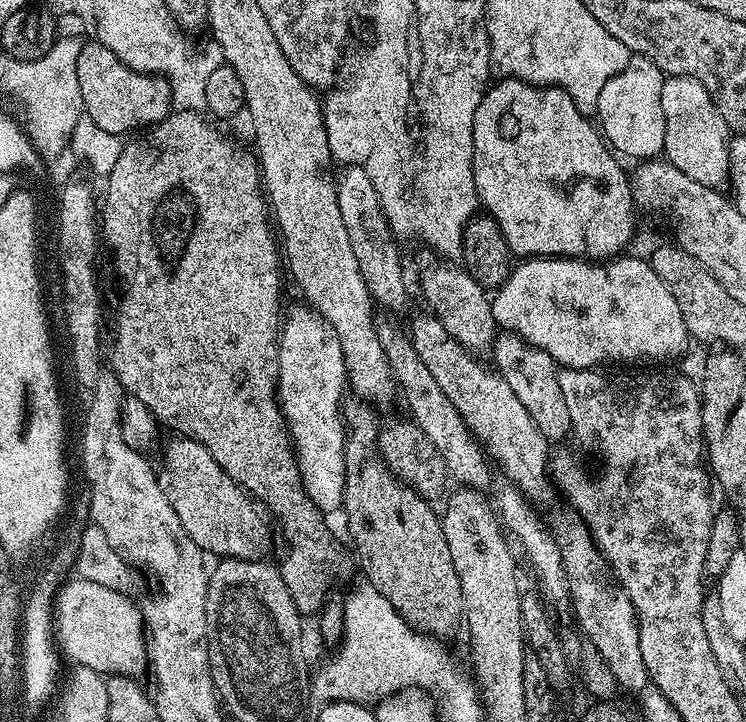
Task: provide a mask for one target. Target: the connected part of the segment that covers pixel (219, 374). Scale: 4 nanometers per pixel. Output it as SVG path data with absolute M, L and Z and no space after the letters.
M172 110L172 111L170 111L170 113L169 113L169 114L168 114L168 116L167 116L167 117L165 117L165 119L164 119L164 120L163 120L163 121L161 121L161 122L160 122L160 123L157 123L157 124L153 124L153 125L152 125L152 126L151 126L151 127L149 127L149 128L148 128L148 129L147 129L147 131L145 131L145 132L144 132L144 133L146 133L146 134L145 134L145 136L140 136L140 137L138 137L138 138L137 138L137 140L132 140L132 141L130 141L130 142L129 142L129 144L128 144L128 145L126 145L126 146L125 146L125 145L123 145L123 147L121 147L121 148L120 148L120 153L119 153L119 154L118 154L118 158L117 158L117 159L116 159L116 160L114 160L114 161L111 161L111 164L110 164L110 167L109 167L109 168L112 168L112 169L110 169L110 170L109 170L109 172L108 172L108 193L106 193L106 194L105 194L105 196L104 196L104 204L103 204L103 200L102 200L102 240L103 240L103 243L104 243L104 244L105 244L105 245L106 245L106 243L108 243L108 248L109 248L109 250L110 250L110 251L112 251L112 264L113 264L113 266L114 266L114 267L116 267L116 276L117 276L117 278L118 278L118 279L120 279L120 297L118 297L118 298L117 298L117 300L116 300L116 304L117 304L117 308L116 308L116 317L114 317L114 318L113 318L113 320L112 320L112 349L110 349L110 350L109 350L109 352L108 352L108 354L107 354L107 352L106 352L106 364L107 364L107 367L108 367L108 364L109 364L109 366L110 366L110 367L112 367L112 368L109 368L109 369L110 369L110 372L111 372L111 375L113 375L113 376L115 376L115 377L116 377L116 380L117 380L117 381L119 381L119 383L120 383L120 386L121 386L121 388L123 388L123 389L124 389L124 391L125 391L125 393L127 393L127 395L130 395L130 396L133 396L133 397L134 397L134 398L138 398L138 402L142 402L142 406L146 406L146 410L150 410L150 414L151 414L151 415L152 415L152 416L153 416L153 418L155 418L155 419L156 419L156 422L157 422L157 425L160 425L160 426L163 426L163 427L164 427L164 424L165 424L165 426L166 426L166 427L168 427L168 428L173 428L173 430L174 430L174 431L176 431L176 432L173 432L173 433L176 433L176 434L179 434L179 435L180 435L180 436L181 436L181 437L184 437L184 438L187 438L187 439L189 439L189 440L197 440L197 442L199 442L199 443L200 443L200 444L201 444L201 445L202 445L202 446L206 446L206 450L210 450L210 454L211 454L211 455L212 455L212 457L213 457L213 458L214 458L214 462L218 462L218 466L222 466L222 470L226 470L226 474L230 474L230 478L231 478L231 479L232 479L232 480L234 480L234 481L236 481L236 483L237 483L237 484L239 484L239 485L240 485L240 487L241 487L241 488L243 488L243 489L244 489L244 491L245 491L245 492L247 492L247 493L248 493L248 495L249 495L249 496L251 496L251 497L252 497L252 499L253 499L253 500L255 500L255 501L257 501L257 502L259 502L259 503L260 503L260 504L261 504L261 505L263 505L263 507L264 507L264 508L265 508L265 509L267 509L267 511L268 511L268 512L269 512L269 513L270 513L270 516L271 516L271 512L270 512L270 511L272 511L272 516L273 516L273 518L274 518L274 519L276 519L276 524L277 524L277 526L278 526L278 527L280 527L280 532L281 532L281 534L282 534L282 535L284 535L284 544L285 544L285 546L286 546L286 547L288 547L288 549L286 549L286 550L285 550L285 552L284 552L284 557L282 557L282 558L281 558L281 560L278 560L278 567L279 567L279 570L280 570L280 573L281 573L281 574L282 574L282 582L286 582L286 590L290 590L290 598L294 598L294 606L295 606L295 607L296 607L296 608L297 608L297 609L298 609L298 610L299 610L299 611L300 611L300 612L301 612L301 613L302 613L302 614L308 614L308 612L313 612L313 614L316 614L316 613L319 613L319 612L320 612L320 611L321 611L321 605L322 605L322 601L323 601L323 599L324 599L324 597L325 597L325 596L326 596L326 595L327 595L327 593L328 593L328 591L329 591L329 589L331 589L331 588L332 588L332 587L333 587L333 586L336 586L336 585L339 585L339 584L340 584L340 583L338 583L338 582L339 582L339 580L344 580L344 579L346 579L346 578L347 578L347 576L348 576L348 575L350 575L350 574L351 574L351 572L352 572L352 568L351 568L351 566L350 566L350 565L348 565L348 564L347 564L347 562L346 562L346 561L344 561L344 560L343 560L343 558L342 558L342 557L340 557L340 556L339 556L339 554L338 554L338 553L336 553L336 552L335 552L335 548L336 548L336 544L335 544L335 542L334 542L334 541L332 541L332 536L331 536L331 534L330 534L330 533L328 533L328 528L327 528L327 526L326 526L326 525L324 525L324 516L325 516L325 513L324 513L324 512L323 512L323 511L321 511L321 509L319 509L319 508L316 508L316 507L315 507L315 506L314 506L314 502L313 502L313 501L312 501L312 500L311 500L311 499L310 499L310 497L308 497L308 496L307 496L307 494L306 494L306 493L305 493L305 492L304 492L304 484L303 484L303 483L302 483L302 481L301 481L301 480L300 480L300 468L299 468L299 466L298 466L298 465L296 465L296 457L295 457L295 455L294 455L294 449L293 449L293 447L292 447L292 445L291 445L291 443L290 443L290 437L289 437L289 435L288 435L288 433L287 433L287 429L286 429L286 425L285 425L285 422L284 422L284 413L283 413L283 412L281 412L281 410L280 410L280 402L279 402L279 399L278 399L278 385L279 385L279 383L280 383L280 379L279 379L279 378L278 378L278 350L279 350L279 349L280 349L280 325L281 325L281 323L282 323L282 308L281 308L281 312L280 312L280 272L281 272L281 276L282 276L282 252L281 252L281 249L280 249L280 248L279 248L279 247L278 247L278 236L277 236L277 233L276 233L276 232L275 232L275 231L274 231L274 228L273 228L273 225L272 225L272 224L271 224L271 223L270 223L270 208L269 208L269 205L268 205L268 204L267 204L267 203L266 203L266 193L265 193L265 191L264 191L264 189L263 189L263 187L262 187L262 177L261 177L261 175L260 175L260 165L259 165L259 163L258 163L258 161L257 161L257 159L256 159L256 157L255 157L255 155L253 155L253 153L252 153L252 152L251 152L251 151L249 151L249 149L248 149L248 152L247 152L247 150L246 150L246 149L244 149L244 148L243 148L243 146L242 146L242 145L240 145L240 144L239 144L239 142L238 142L238 141L236 141L236 140L231 140L231 138L230 138L230 137L228 137L228 136L227 136L227 134L226 134L226 133L224 133L224 132L219 132L219 130L218 130L218 129L216 129L216 128L215 128L215 126L216 126L216 127L217 127L217 125L216 125L216 124L215 124L215 123L213 123L213 121L212 121L212 120L211 120L211 119L208 119L208 118L205 118L205 117L204 117L204 116L203 116L203 115L201 115L201 113L198 113L198 112L183 112L183 111L177 111L177 110Z

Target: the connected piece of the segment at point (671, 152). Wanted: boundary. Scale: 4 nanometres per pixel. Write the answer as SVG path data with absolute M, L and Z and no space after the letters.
M668 76L662 86L662 114L666 114L663 155L668 163L707 188L727 185L730 129L722 114L718 114L706 86L693 76Z

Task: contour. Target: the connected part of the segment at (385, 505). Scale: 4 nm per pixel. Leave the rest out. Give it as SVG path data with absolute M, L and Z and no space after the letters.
M348 398L343 401L342 415L344 426L347 429L344 438L344 502L342 513L348 519L348 536L352 539L352 544L356 547L356 556L360 559L360 568L364 571L363 579L367 583L373 584L396 610L402 614L402 618L413 628L433 637L448 636L456 628L456 623L461 623L464 614L464 603L462 602L462 582L458 582L458 570L454 570L454 558L450 558L450 546L446 546L446 534L442 534L440 516L431 508L433 506L427 499L424 499L415 491L413 487L405 484L391 467L388 466L377 451L378 421L374 413L373 405L359 398Z

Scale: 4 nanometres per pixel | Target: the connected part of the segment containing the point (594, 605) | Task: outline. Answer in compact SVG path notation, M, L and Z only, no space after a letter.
M575 514L567 515L557 518L554 532L556 545L562 554L570 605L572 604L573 610L576 611L576 620L580 623L581 630L588 635L587 643L596 648L598 654L602 654L606 666L614 674L617 685L621 689L629 688L632 692L640 692L649 675L640 653L640 631L634 606L620 585L613 582L605 571L606 565L599 550L592 543L592 533L589 532L587 524Z

